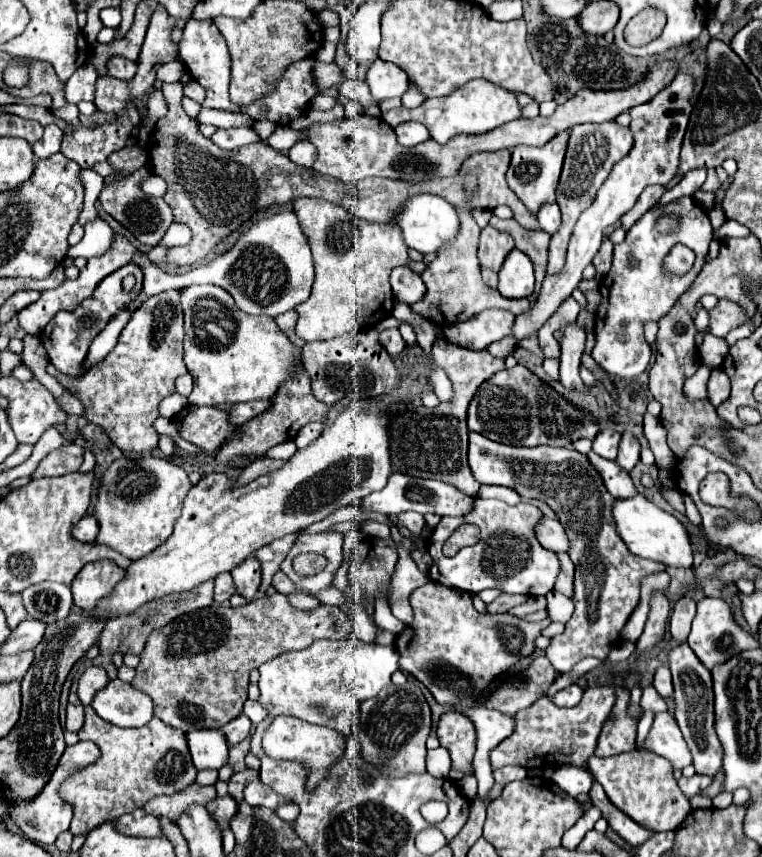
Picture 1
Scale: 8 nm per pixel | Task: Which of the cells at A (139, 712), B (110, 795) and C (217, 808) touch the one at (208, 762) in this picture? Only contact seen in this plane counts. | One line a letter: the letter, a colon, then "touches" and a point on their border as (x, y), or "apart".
A: apart
B: touches (190, 753)
C: apart

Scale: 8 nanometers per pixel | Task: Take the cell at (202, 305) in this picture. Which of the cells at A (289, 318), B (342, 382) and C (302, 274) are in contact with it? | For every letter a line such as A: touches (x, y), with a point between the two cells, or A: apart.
A: touches (285, 334)
B: touches (300, 355)
C: touches (231, 297)

